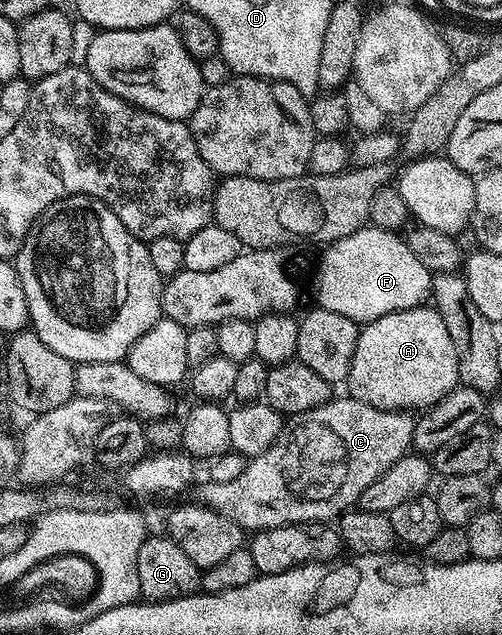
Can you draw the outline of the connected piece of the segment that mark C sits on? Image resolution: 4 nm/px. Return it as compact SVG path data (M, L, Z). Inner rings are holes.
M349 395L335 396L320 407L312 407L312 411L286 417L272 447L251 458L239 477L229 483L205 480L197 489L195 498L252 533L278 526L335 520L357 504L370 483L382 477L388 467L409 452L413 446L415 420L415 414L410 411L377 409Z

